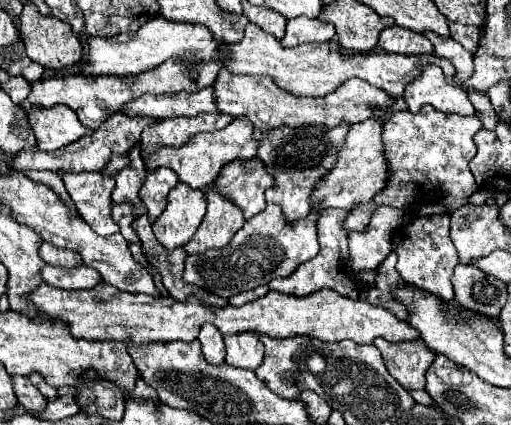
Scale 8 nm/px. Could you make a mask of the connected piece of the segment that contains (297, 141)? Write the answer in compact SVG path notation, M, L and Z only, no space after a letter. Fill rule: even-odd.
M339 123L333 129L321 125L303 125L303 127L277 127L263 131L263 139L257 149L257 159L265 163L267 173L275 179L275 185L265 191L267 201L279 203L283 207L285 219L301 219L311 211L311 193L315 185L333 169L337 163L337 153L345 145L347 131L351 123Z

